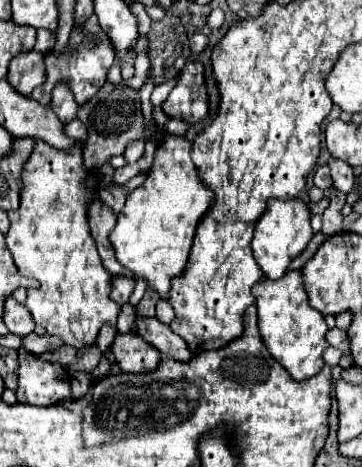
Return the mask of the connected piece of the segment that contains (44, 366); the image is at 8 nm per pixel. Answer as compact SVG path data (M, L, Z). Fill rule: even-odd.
M19 349L19 387L17 401L27 405L55 405L71 399L69 375L59 363L43 361L25 349Z

